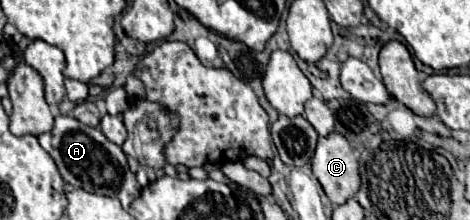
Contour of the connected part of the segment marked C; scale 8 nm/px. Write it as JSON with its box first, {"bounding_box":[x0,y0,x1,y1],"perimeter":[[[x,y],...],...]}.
{"bounding_box":[311,132,361,204],"perimeter":[[[331,132],[329,136],[319,136],[311,164],[313,164],[315,178],[321,182],[327,198],[333,204],[345,204],[347,198],[351,198],[359,190],[359,184],[361,184],[359,182],[359,162],[357,162],[353,148],[345,140],[345,136],[337,132]]]}

